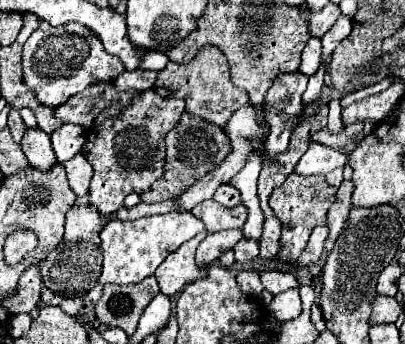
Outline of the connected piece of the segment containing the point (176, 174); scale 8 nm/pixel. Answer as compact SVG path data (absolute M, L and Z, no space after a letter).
M187 111L181 115L181 121L167 133L167 159L165 159L165 175L161 181L155 181L149 191L141 195L145 203L159 203L185 193L195 181L205 177L213 167L217 167L229 155L229 137L213 123L207 123L201 117L189 115Z

